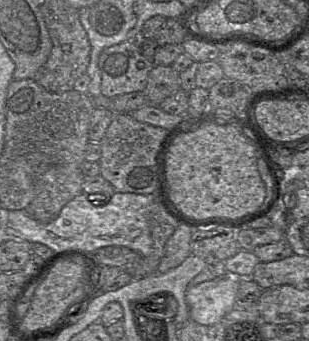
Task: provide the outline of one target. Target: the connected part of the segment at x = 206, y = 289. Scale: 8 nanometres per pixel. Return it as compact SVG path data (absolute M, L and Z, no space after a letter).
M226 275L187 289L189 318L202 325L216 324L225 317L238 299L239 279Z

